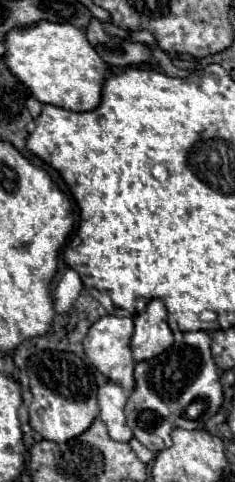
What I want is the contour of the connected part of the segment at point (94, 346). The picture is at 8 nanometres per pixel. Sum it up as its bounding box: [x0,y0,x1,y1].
[84,315,134,391]

